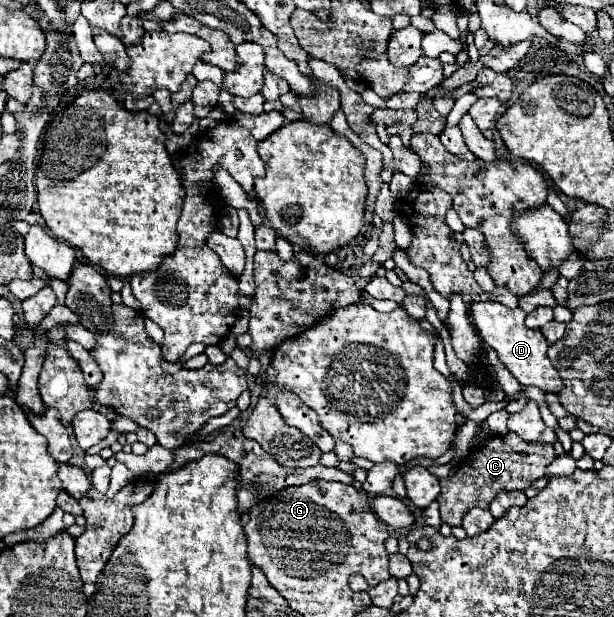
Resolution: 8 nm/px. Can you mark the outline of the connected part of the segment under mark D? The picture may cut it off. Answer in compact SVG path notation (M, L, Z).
M492 300L472 302L468 306L468 318L470 322L474 322L474 328L480 334L482 342L498 352L500 362L510 370L510 374L522 386L538 386L540 390L546 390L546 392L558 392L564 388L558 376L558 370L554 370L554 366L546 356L546 350L548 350L546 338L542 336L540 330L526 328L524 324L526 312L522 308L506 308L504 304L492 302Z

